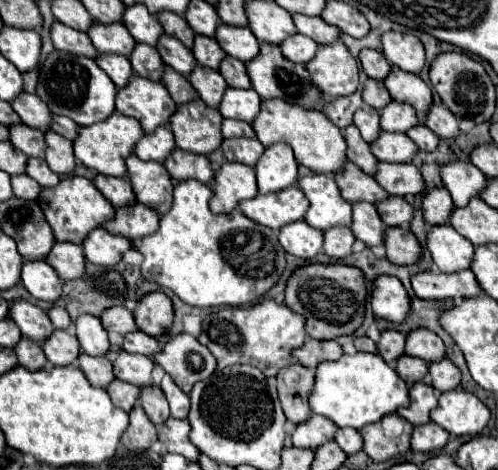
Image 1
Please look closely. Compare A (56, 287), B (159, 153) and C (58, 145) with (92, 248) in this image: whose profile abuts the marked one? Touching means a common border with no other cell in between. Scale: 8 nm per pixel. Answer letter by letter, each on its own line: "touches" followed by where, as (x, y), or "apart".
A: apart
B: apart
C: apart

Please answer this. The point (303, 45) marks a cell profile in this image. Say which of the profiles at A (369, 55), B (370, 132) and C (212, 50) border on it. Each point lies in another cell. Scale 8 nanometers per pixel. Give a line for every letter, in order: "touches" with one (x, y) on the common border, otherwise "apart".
A: apart
B: apart
C: apart

